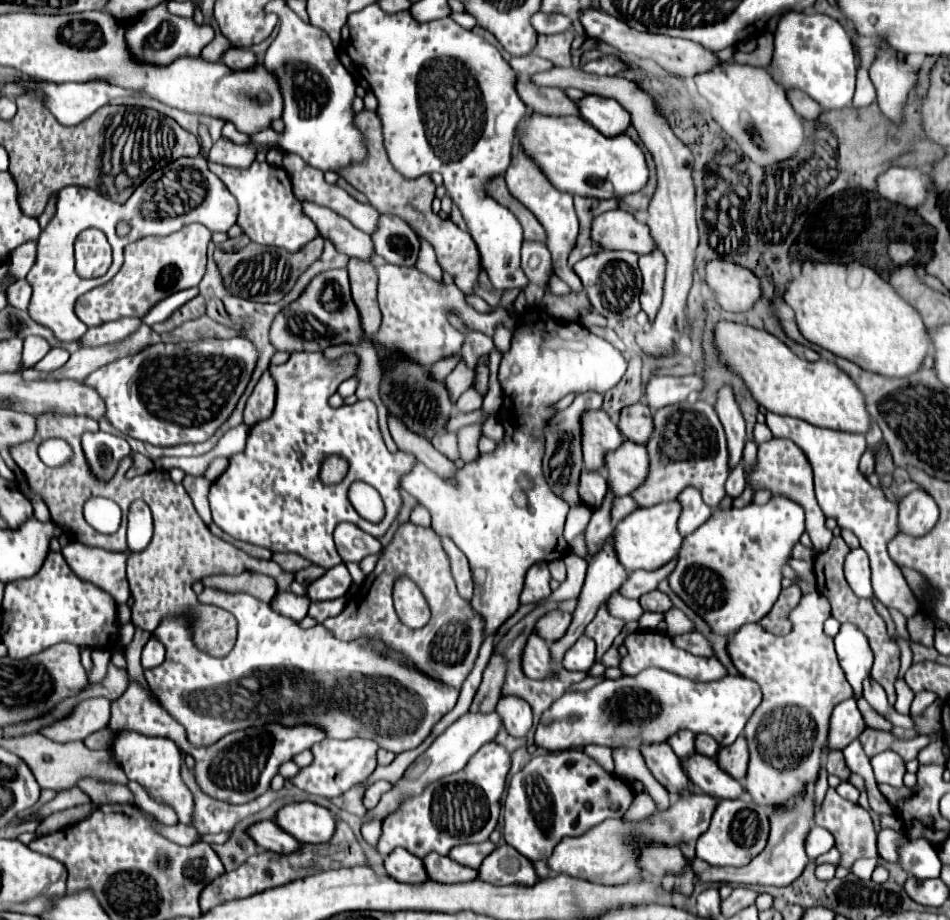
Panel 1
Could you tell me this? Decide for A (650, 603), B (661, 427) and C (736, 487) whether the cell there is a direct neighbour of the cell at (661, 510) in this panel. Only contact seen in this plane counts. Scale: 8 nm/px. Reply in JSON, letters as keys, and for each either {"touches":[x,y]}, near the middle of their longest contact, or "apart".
{"A":"apart","B":{"touches":[657,503]},"C":"apart"}

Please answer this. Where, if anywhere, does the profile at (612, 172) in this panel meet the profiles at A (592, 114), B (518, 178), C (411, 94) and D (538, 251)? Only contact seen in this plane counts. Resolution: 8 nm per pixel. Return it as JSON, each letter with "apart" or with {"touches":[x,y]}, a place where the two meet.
{"A":{"touches":[600,131]},"B":{"touches":[543,170]},"C":{"touches":[519,127]},"D":"apart"}

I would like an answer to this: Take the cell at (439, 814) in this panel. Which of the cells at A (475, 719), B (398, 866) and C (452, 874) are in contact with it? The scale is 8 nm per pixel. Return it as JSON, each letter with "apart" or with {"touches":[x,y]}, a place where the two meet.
{"A":{"touches":[433,781]},"B":{"touches":[404,850]},"C":{"touches":[436,854]}}

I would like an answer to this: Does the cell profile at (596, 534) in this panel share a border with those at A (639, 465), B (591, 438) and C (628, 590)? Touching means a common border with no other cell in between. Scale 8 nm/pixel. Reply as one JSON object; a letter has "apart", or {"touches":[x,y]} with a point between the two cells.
{"A":{"touches":[612,491]},"B":"apart","C":"apart"}

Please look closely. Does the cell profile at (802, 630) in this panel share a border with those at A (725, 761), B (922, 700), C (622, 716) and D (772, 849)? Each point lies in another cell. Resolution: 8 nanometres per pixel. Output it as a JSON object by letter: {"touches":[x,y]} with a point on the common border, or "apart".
{"A":{"touches":[749,756]},"B":"apart","C":{"touches":[760,702]},"D":{"touches":[787,801]}}

